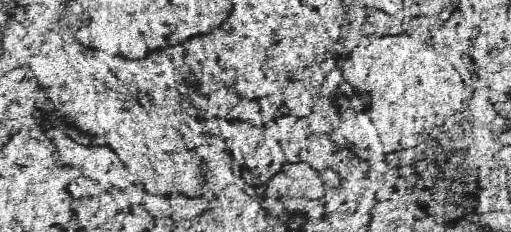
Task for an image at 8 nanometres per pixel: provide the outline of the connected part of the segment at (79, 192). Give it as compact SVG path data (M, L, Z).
M76 179L70 183L70 193L74 199L86 201L88 197L98 197L102 193L102 189L90 179Z

